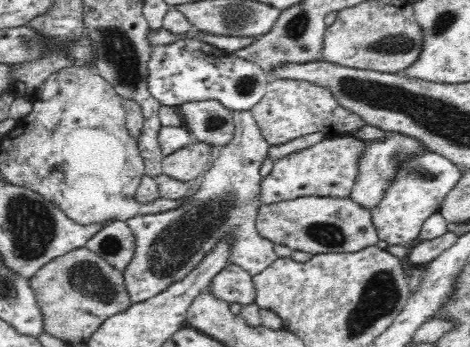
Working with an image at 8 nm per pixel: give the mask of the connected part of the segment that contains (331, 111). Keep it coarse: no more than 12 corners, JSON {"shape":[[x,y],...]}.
{"shape":[[271,79],[250,111],[270,145],[366,126],[329,89]]}

